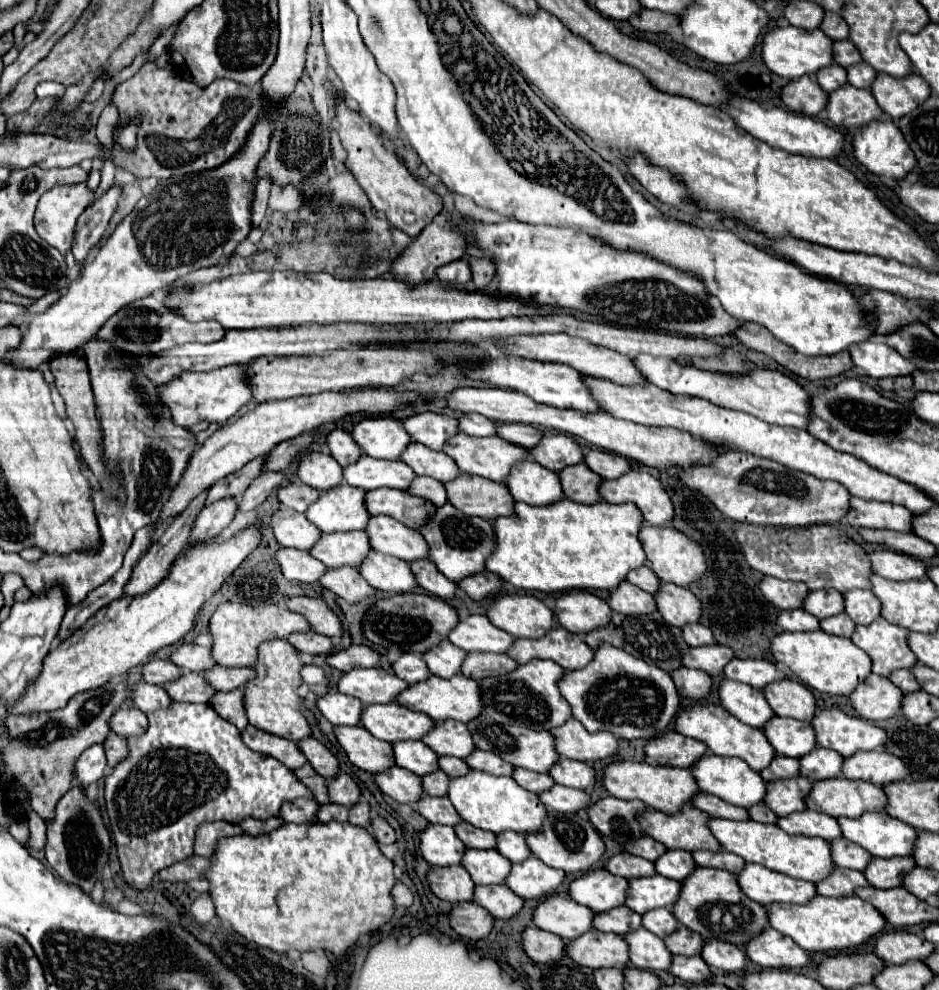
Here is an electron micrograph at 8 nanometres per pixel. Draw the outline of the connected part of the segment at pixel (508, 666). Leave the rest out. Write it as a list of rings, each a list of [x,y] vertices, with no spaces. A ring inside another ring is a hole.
[[[468,654],[462,664],[462,674],[472,680],[482,680],[486,676],[502,676],[516,670],[514,658],[508,654]]]

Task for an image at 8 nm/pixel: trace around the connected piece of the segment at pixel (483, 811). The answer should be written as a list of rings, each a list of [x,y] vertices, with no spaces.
[[[470,770],[464,778],[454,778],[450,782],[448,798],[458,810],[458,814],[476,828],[500,834],[502,830],[512,830],[518,834],[536,834],[546,820],[546,806],[534,792],[524,790],[508,776],[492,776],[486,772]]]

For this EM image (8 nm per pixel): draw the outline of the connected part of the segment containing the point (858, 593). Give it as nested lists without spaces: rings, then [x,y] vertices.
[[[848,590],[844,594],[844,612],[856,622],[856,624],[870,624],[876,618],[880,618],[882,604],[878,598],[874,598],[872,590]]]

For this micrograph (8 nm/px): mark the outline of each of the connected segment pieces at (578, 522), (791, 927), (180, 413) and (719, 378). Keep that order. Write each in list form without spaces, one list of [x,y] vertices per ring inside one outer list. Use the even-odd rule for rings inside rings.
[[[568,498],[552,506],[528,506],[516,502],[516,512],[508,518],[494,520],[498,546],[494,554],[486,560],[486,568],[506,582],[522,590],[538,592],[570,592],[570,590],[608,590],[620,586],[626,580],[630,570],[636,570],[646,564],[646,552],[638,542],[638,530],[642,528],[644,518],[638,506],[634,504],[578,504]]]
[[[816,896],[814,902],[806,906],[796,904],[770,904],[770,926],[786,936],[790,936],[800,948],[808,952],[842,952],[866,944],[872,936],[882,934],[886,918],[870,906],[870,902],[858,896],[848,898],[826,898]]]
[[[224,366],[224,368],[218,368],[218,370],[210,370],[210,372],[184,372],[180,374],[178,378],[170,380],[168,384],[164,386],[158,386],[158,394],[160,394],[160,400],[172,410],[172,418],[178,426],[184,426],[184,428],[190,428],[192,424],[200,422],[200,420],[206,420],[206,422],[228,422],[228,418],[232,418],[244,404],[248,404],[252,400],[252,394],[250,394],[250,382],[246,382],[246,366]]]
[[[640,354],[634,358],[638,370],[648,378],[650,384],[674,392],[674,394],[688,394],[706,398],[718,406],[740,410],[752,414],[768,424],[778,426],[792,426],[792,428],[808,428],[810,424],[810,394],[790,376],[774,370],[754,368],[746,376],[726,376],[718,372],[706,372],[692,366],[678,366],[672,358],[656,358],[650,354]]]

